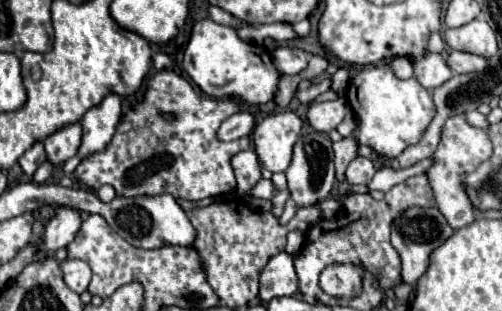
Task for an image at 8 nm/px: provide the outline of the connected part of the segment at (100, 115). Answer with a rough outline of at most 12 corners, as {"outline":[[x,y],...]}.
{"outline":[[108,94],[80,122],[82,144],[62,165],[72,174],[86,156],[104,152],[122,102]]}

